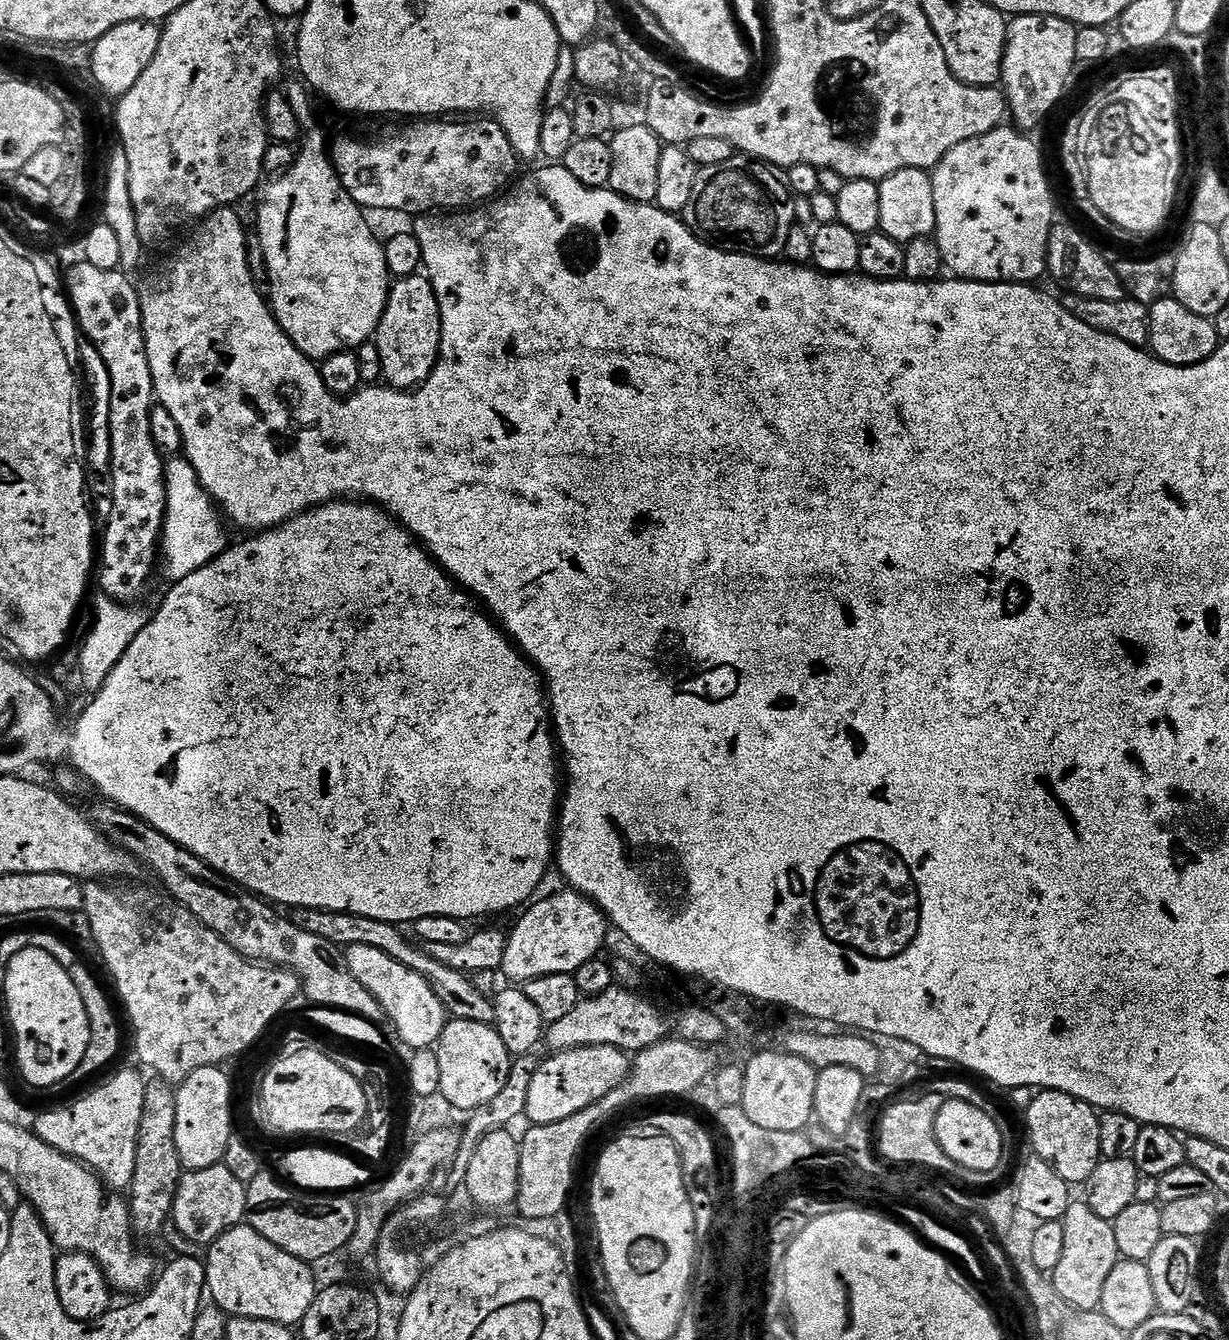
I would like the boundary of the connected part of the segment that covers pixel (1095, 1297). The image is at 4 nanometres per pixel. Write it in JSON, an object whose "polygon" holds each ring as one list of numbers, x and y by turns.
{"polygon":[[1072,1202,1069,1203,1063,1214,1062,1224,1064,1224,1064,1228,1062,1228,1064,1247,1060,1249,1060,1253,1057,1255,1056,1261,1058,1261,1058,1264,1050,1273,1051,1282,1056,1292,1062,1295,1070,1306,1079,1308,1083,1312,1093,1311,1101,1303,1101,1296,1106,1287,1107,1278,1109,1278,1122,1258,1118,1250,1115,1223,1100,1218,1087,1202,1081,1202,1081,1204]]}

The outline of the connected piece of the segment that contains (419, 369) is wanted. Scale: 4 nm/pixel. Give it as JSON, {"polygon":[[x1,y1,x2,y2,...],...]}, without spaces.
{"polygon":[[427,275,397,279,388,293,388,305,376,327,374,345,389,385,397,390,412,390,424,383,440,357,440,335,444,329,440,299]]}

